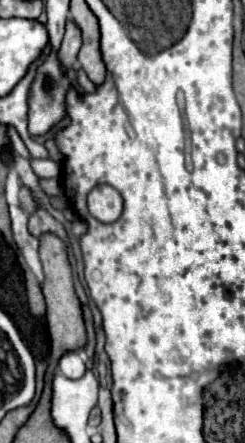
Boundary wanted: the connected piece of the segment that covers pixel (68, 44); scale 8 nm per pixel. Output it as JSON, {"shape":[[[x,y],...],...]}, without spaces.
{"shape":[[[68,18],[66,20],[66,34],[64,34],[64,40],[62,40],[62,46],[60,46],[60,52],[58,52],[60,62],[70,68],[76,62],[80,46],[82,46],[80,28],[76,26],[76,22],[72,18]]]}

